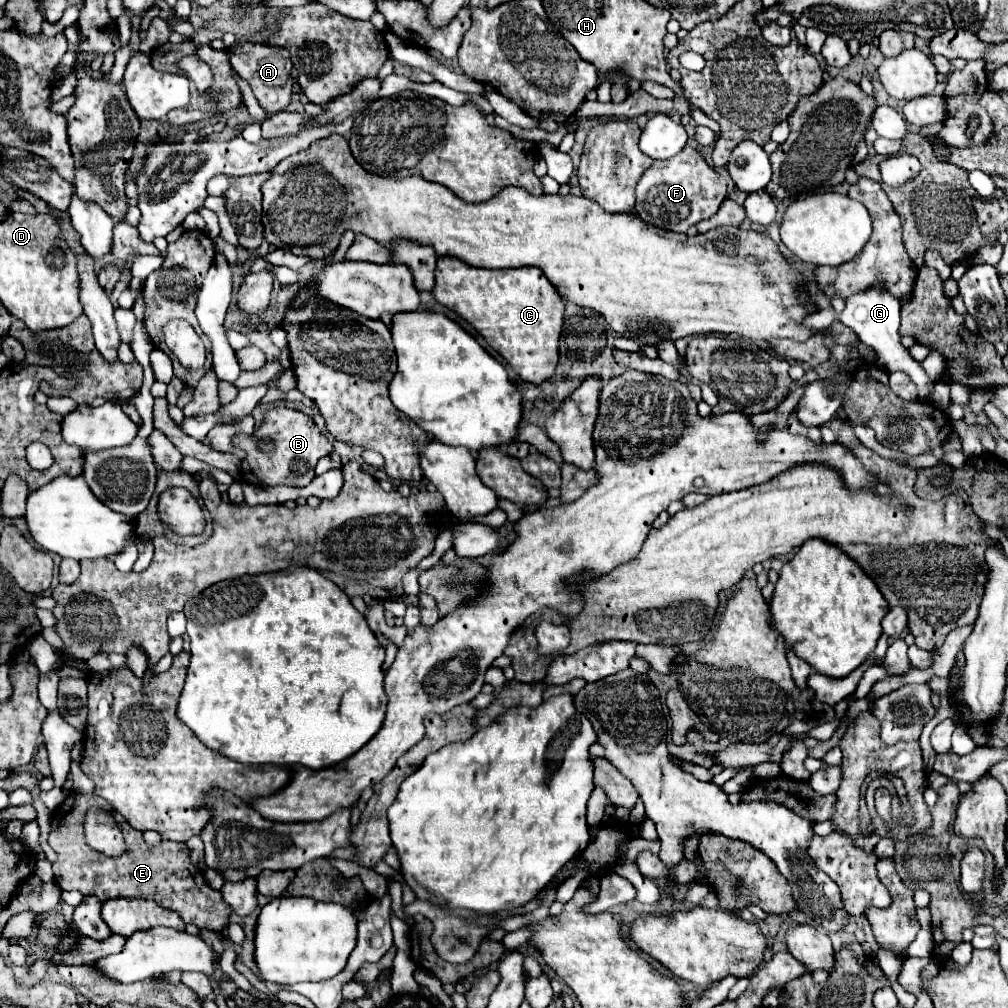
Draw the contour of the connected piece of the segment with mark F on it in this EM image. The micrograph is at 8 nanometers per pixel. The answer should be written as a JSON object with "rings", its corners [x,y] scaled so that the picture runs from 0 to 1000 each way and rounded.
{"rings":[[[681,145],[675,153],[663,159],[649,159],[631,183],[631,212],[653,226],[681,230],[694,218],[708,214],[720,196],[720,179],[698,159],[698,155]]]}

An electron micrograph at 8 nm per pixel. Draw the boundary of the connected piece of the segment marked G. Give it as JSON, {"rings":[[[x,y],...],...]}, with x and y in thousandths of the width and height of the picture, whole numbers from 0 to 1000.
{"rings":[[[863,284],[857,290],[853,290],[853,292],[845,292],[839,298],[839,306],[835,310],[830,311],[825,305],[815,307],[798,315],[796,321],[809,327],[818,327],[828,317],[832,317],[835,321],[839,321],[841,325],[845,325],[851,331],[853,339],[857,339],[859,343],[865,343],[871,349],[871,357],[869,357],[871,363],[879,365],[881,369],[897,367],[909,379],[911,395],[913,397],[923,397],[927,381],[919,373],[915,363],[907,355],[903,355],[901,347],[893,341],[893,331],[891,331],[891,323],[893,323],[893,298],[887,296],[877,284]]]}

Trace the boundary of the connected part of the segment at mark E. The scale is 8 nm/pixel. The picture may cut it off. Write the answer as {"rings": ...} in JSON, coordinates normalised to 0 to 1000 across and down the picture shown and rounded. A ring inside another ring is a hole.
{"rings":[[[69,786],[65,794],[52,806],[50,841],[58,847],[54,855],[54,869],[62,883],[79,883],[83,889],[95,889],[99,895],[109,891],[143,891],[153,893],[161,901],[173,903],[183,915],[190,915],[200,923],[222,923],[228,909],[228,899],[222,897],[218,885],[208,881],[198,863],[188,855],[185,837],[161,835],[157,841],[147,839],[137,823],[125,827],[127,845],[119,851],[107,851],[91,843],[83,835],[83,810],[89,802],[91,790]],[[99,853],[99,857],[97,857]]]}

